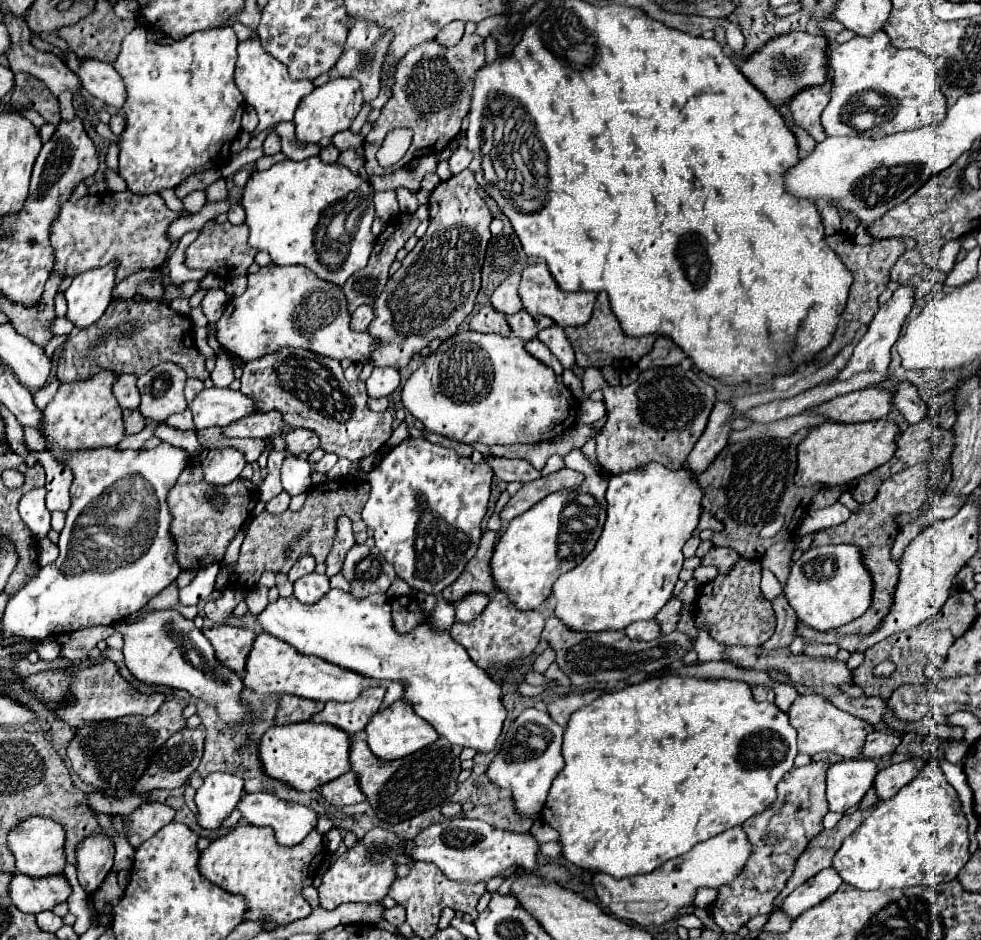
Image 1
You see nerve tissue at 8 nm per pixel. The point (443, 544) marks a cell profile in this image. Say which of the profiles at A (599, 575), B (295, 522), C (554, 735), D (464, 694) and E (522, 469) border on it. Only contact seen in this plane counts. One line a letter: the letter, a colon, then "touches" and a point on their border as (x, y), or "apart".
A: apart
B: touches (364, 505)
C: apart
D: touches (425, 592)
E: touches (491, 467)

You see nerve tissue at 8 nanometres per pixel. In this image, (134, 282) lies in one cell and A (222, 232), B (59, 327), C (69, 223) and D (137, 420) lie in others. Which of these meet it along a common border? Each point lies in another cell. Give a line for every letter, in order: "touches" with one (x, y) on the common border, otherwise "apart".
A: apart
B: apart
C: touches (135, 272)
D: apart

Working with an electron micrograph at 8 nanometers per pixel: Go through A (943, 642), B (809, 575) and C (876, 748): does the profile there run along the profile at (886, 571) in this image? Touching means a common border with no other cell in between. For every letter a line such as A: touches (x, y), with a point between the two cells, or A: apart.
A: apart
B: touches (865, 569)
C: apart

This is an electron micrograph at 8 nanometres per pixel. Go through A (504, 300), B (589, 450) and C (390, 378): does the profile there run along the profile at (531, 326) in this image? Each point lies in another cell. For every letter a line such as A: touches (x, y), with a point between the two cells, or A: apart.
A: touches (515, 312)
B: apart
C: apart

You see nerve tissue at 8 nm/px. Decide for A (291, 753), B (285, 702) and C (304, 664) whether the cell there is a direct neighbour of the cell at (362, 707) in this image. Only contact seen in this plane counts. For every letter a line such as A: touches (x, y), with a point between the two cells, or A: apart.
A: touches (331, 725)
B: touches (319, 712)
C: touches (352, 699)

